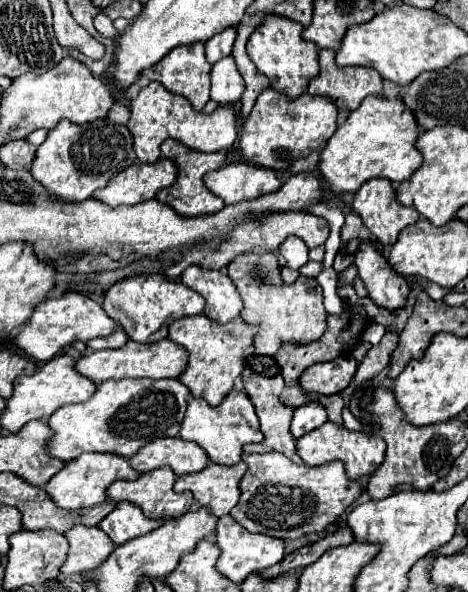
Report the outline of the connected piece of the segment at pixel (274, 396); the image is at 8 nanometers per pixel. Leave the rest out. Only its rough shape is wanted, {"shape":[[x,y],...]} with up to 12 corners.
{"shape":[[253,375],[251,397],[263,443],[245,453],[285,453],[303,463],[291,435],[293,407],[281,403],[283,377]]}

